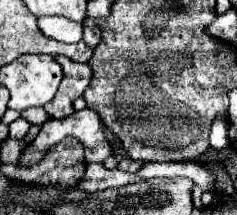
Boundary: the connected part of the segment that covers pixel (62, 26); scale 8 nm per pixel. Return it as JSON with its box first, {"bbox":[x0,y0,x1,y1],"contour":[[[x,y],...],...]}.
{"bbox":[36,17,82,43],"contour":[[[40,17],[36,21],[40,31],[54,41],[78,43],[82,39],[82,23],[64,19],[64,17]]]}

